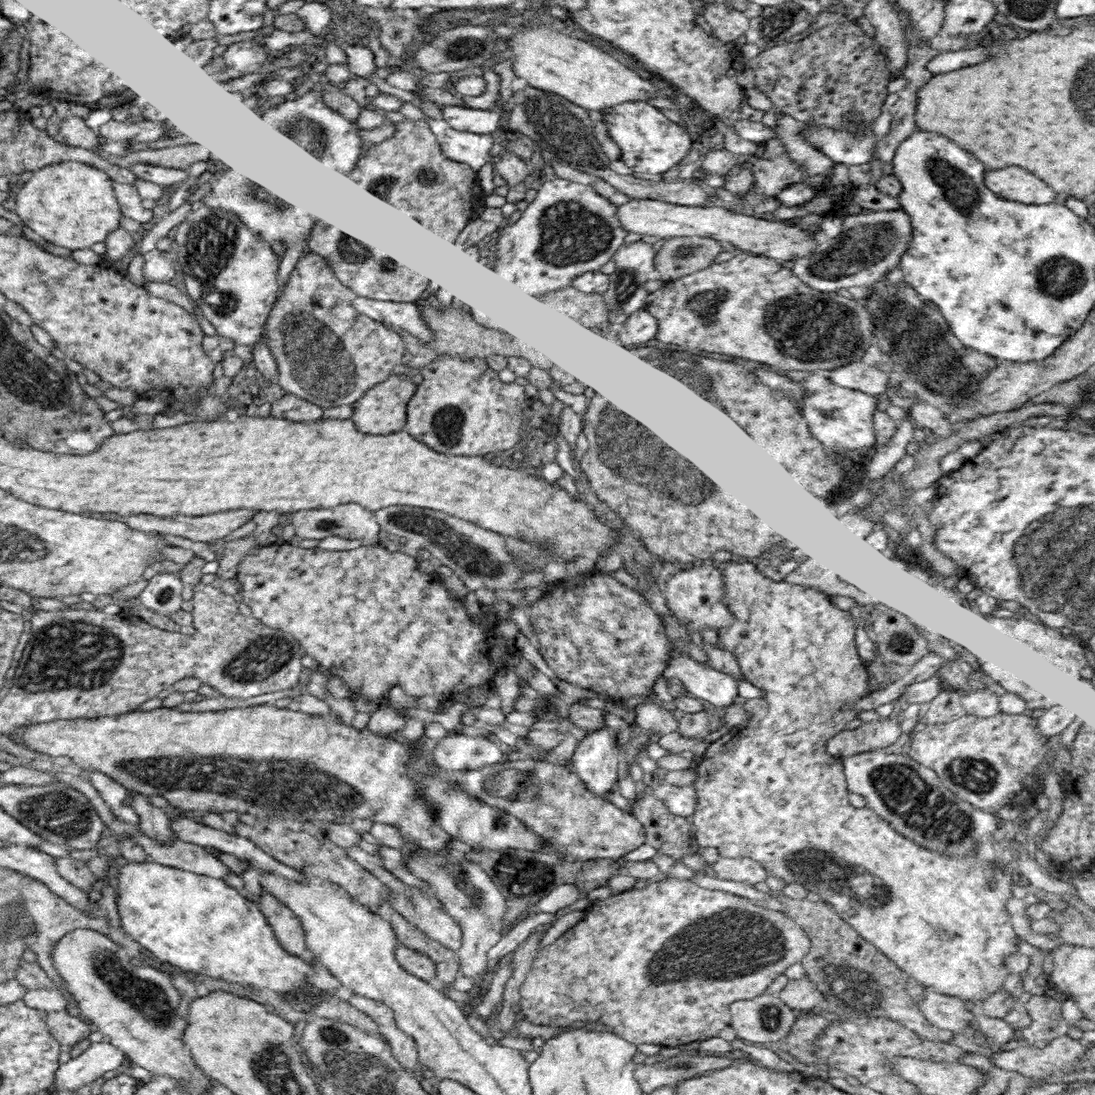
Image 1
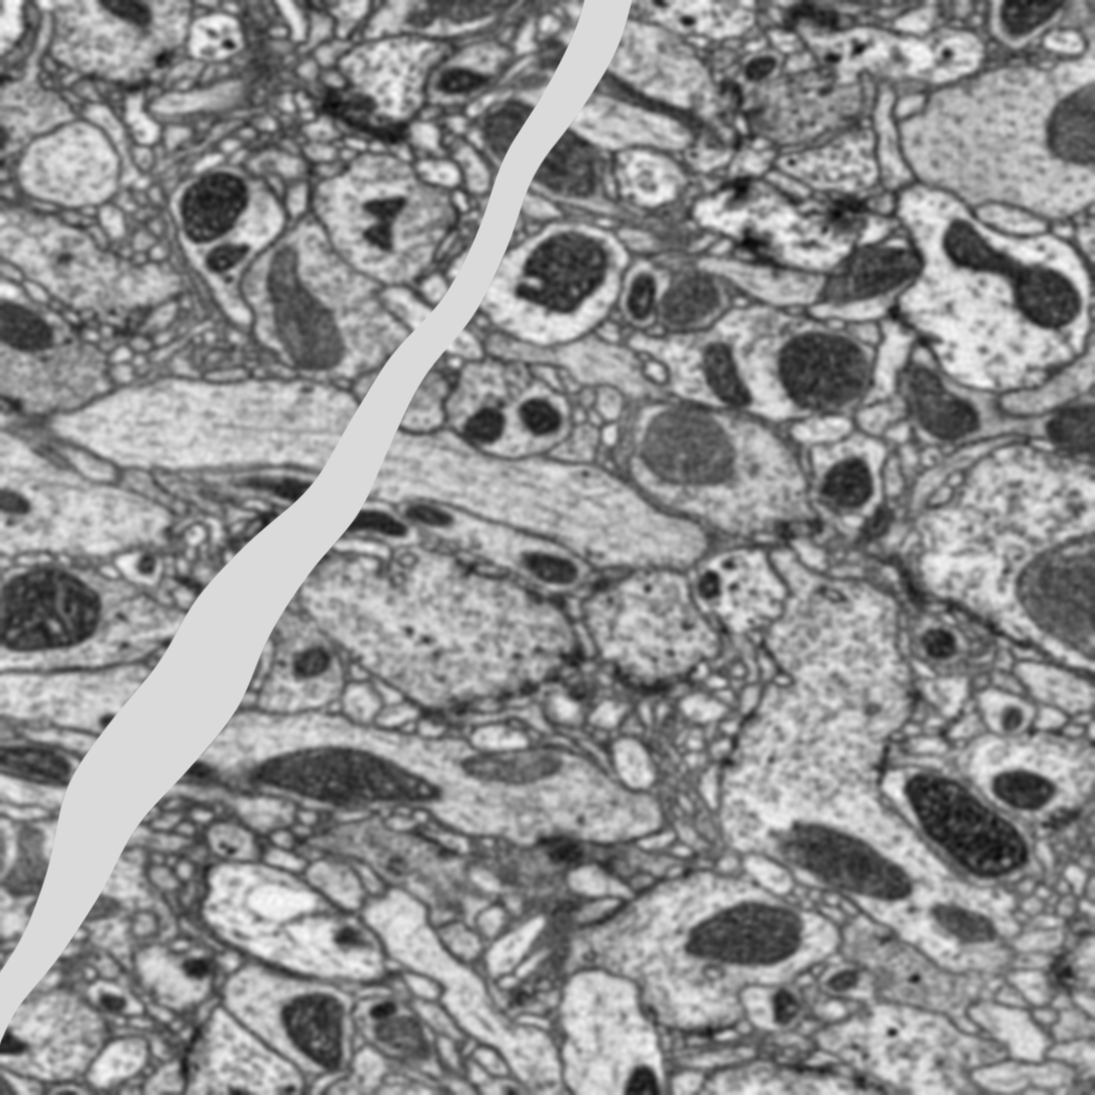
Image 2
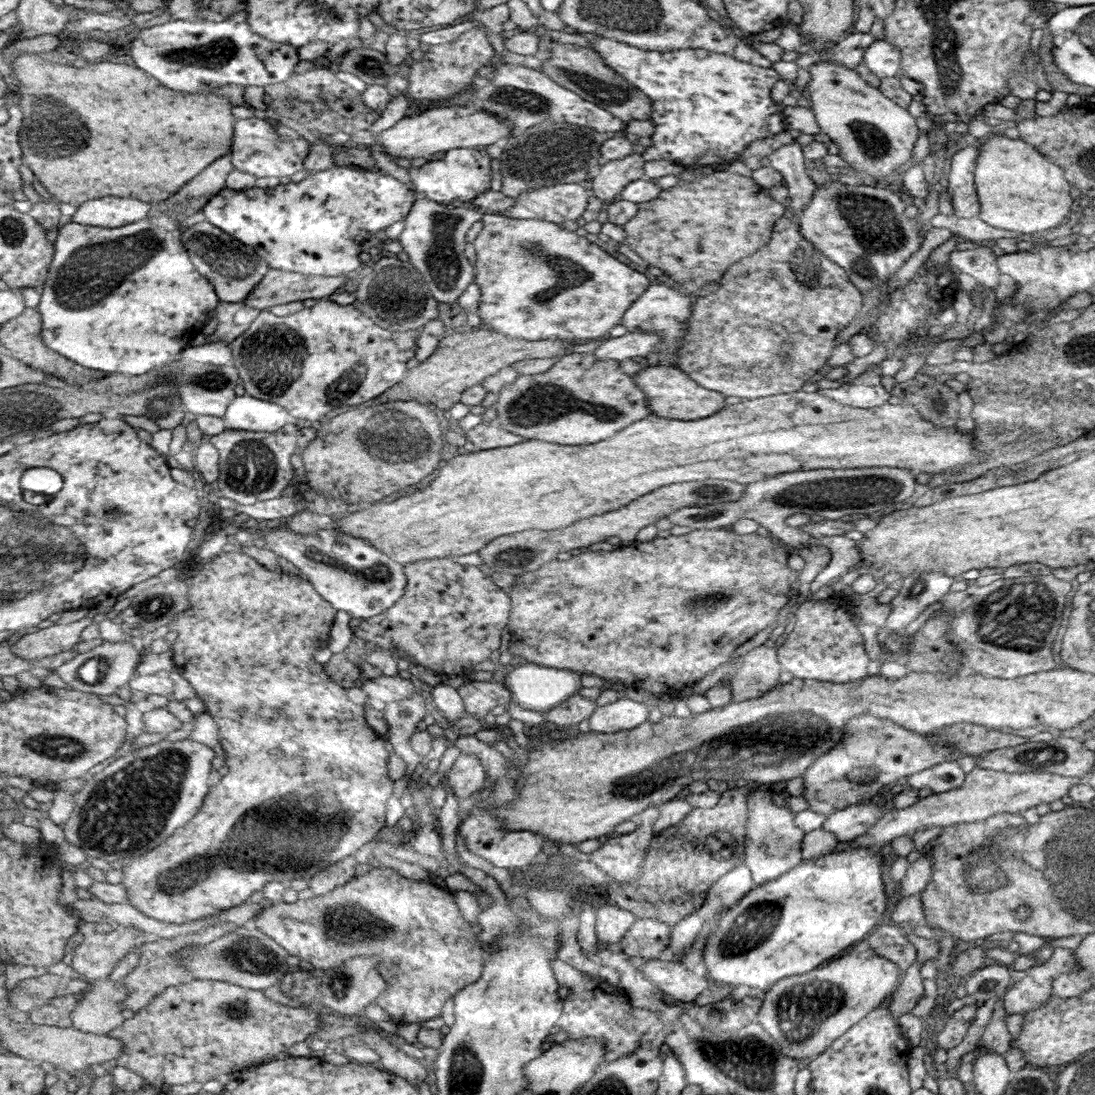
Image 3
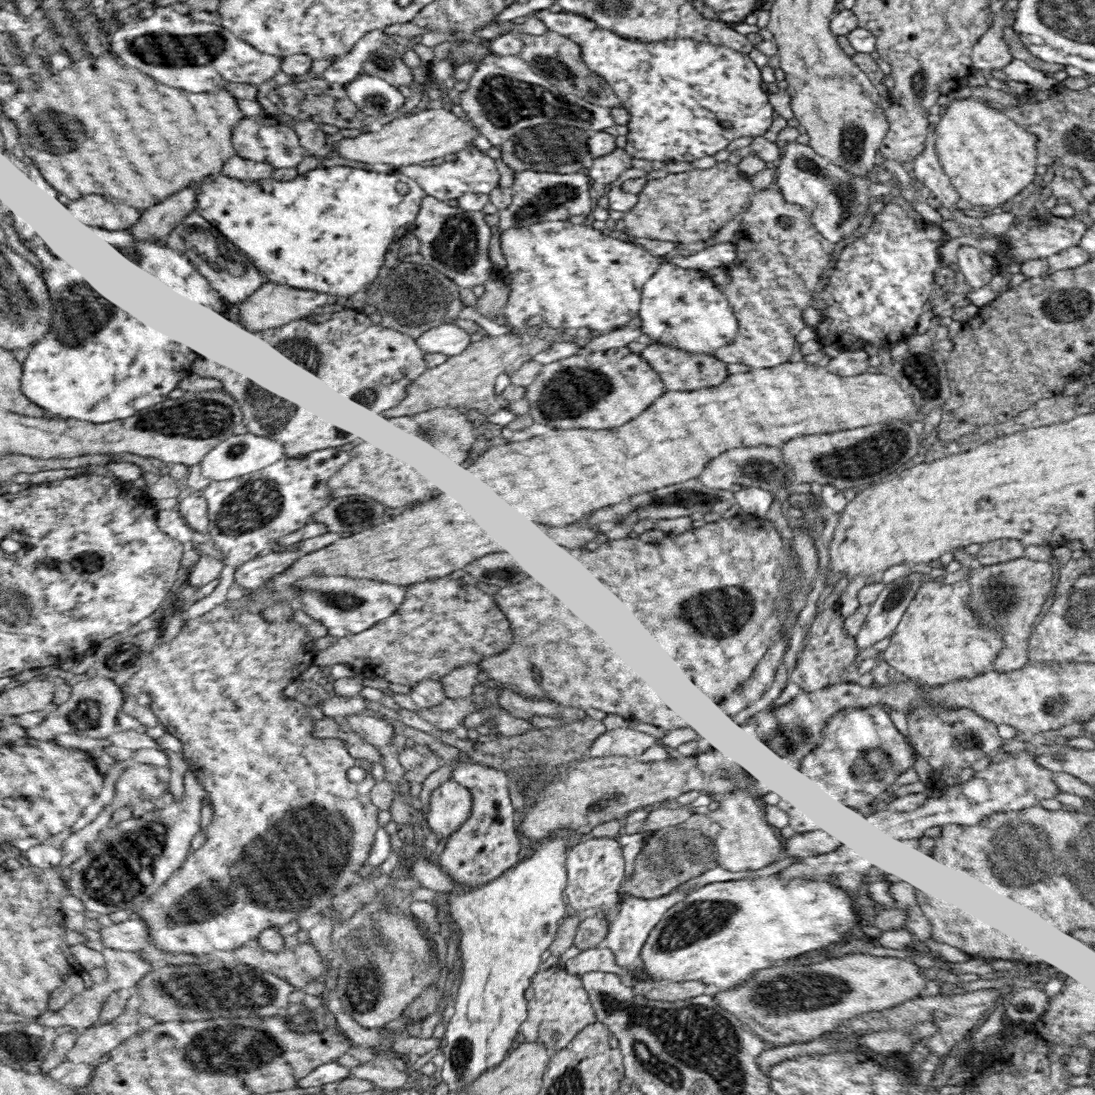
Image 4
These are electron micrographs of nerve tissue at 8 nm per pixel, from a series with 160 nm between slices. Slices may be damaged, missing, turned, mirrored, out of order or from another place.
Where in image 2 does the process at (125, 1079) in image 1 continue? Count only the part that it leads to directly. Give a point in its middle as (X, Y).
(169, 1078)

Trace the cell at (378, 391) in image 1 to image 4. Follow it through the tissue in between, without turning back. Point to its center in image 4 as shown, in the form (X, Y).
(684, 372)

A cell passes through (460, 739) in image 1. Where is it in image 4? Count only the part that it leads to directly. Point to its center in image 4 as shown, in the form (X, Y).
(619, 741)

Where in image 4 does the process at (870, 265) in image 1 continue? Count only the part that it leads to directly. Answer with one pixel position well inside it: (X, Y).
(222, 262)

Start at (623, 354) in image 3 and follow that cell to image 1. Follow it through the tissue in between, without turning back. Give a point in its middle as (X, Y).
(406, 316)

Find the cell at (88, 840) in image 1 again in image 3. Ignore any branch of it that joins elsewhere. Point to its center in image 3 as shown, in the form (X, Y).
(1067, 757)

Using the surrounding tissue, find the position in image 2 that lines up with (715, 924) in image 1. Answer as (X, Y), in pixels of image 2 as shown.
(737, 914)

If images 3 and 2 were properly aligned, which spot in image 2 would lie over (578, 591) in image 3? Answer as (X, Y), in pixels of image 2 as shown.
(524, 613)

